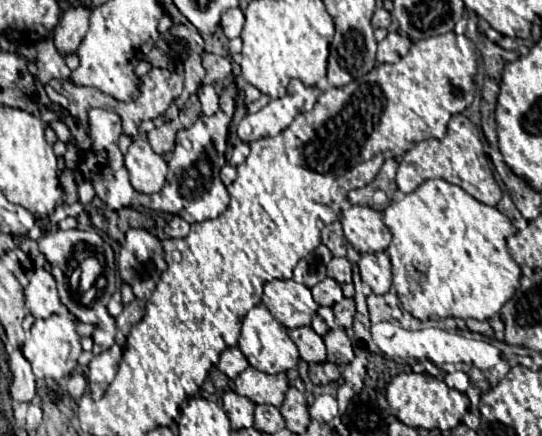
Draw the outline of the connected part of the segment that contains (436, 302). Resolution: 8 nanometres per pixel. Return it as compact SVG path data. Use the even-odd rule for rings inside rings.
M445 179L425 181L413 193L393 199L383 211L383 221L393 235L387 247L393 265L393 287L403 307L419 321L427 321L431 315L473 317L477 321L491 319L519 287L521 269L511 259L505 243L505 239L515 233L515 227L503 213L477 201L459 185L451 185Z

